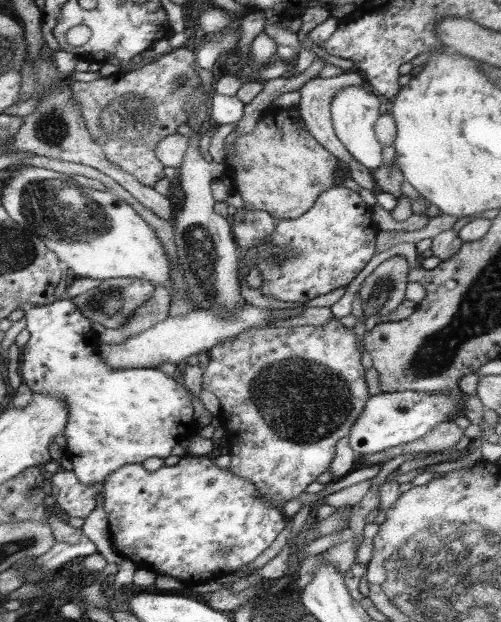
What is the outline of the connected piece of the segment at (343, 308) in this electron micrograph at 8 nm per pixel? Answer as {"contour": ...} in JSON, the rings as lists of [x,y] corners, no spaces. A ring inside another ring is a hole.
{"contour":[[[396,243],[396,245],[392,245],[392,247],[384,249],[384,251],[378,251],[376,257],[372,257],[372,261],[368,261],[368,265],[364,265],[364,269],[360,271],[360,277],[356,277],[356,281],[352,281],[352,285],[346,287],[346,293],[330,307],[334,319],[342,319],[342,317],[350,315],[352,295],[358,291],[358,287],[362,285],[362,281],[364,281],[382,261],[386,261],[386,259],[390,259],[390,257],[394,257],[394,255],[402,255],[402,257],[406,259],[408,267],[412,267],[412,269],[422,269],[422,265],[416,263],[416,253],[414,253],[414,251],[416,251],[416,243]]]}

